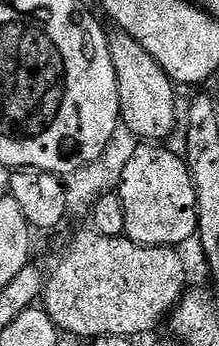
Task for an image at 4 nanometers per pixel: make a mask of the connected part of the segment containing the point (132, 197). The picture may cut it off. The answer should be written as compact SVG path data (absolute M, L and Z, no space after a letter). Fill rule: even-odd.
M158 143L137 146L124 169L117 195L124 207L124 236L137 245L177 247L198 232L196 191L185 160Z

